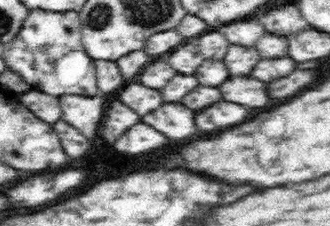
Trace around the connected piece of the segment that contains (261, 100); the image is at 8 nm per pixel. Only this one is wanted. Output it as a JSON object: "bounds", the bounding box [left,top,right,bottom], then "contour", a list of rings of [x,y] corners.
{"bounds":[220,77,268,107],"contour":[[[230,77],[220,87],[222,99],[244,107],[264,107],[268,103],[264,83],[250,77]]]}

